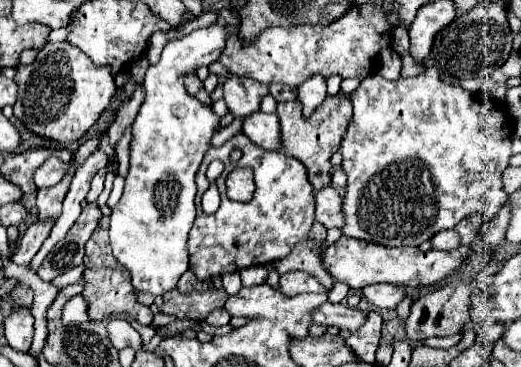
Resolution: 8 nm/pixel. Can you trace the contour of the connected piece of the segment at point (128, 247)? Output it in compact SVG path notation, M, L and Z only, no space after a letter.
M214 22L206 28L194 30L192 34L168 42L162 58L158 64L150 66L144 76L144 90L146 98L142 102L142 108L132 124L132 152L130 152L130 172L126 176L126 186L122 192L122 198L112 208L110 216L110 246L116 256L116 260L126 266L126 270L132 276L132 286L142 292L150 292L154 296L162 296L168 290L176 288L176 282L180 276L188 270L188 232L192 228L196 208L194 208L194 196L196 196L196 172L200 168L200 162L210 148L210 138L216 134L216 128L220 124L220 118L212 112L210 106L200 104L200 100L188 96L184 90L184 76L188 72L194 72L202 66L210 66L216 62L226 46L228 38L228 24Z

